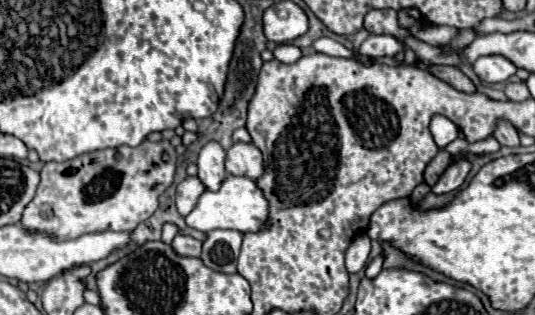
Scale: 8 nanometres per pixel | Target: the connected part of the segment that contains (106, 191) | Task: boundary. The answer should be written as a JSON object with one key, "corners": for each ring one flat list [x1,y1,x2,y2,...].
{"corners":[[162,139,160,143,144,141,138,147,122,145,116,149,102,149,64,163,46,163,40,171,42,181,38,191,24,209,20,223,30,231,46,231,58,241,76,239,94,231,134,231,142,221,152,217,152,213,158,209,160,195,174,183,176,161,176,149,170,145,170,141]]}

